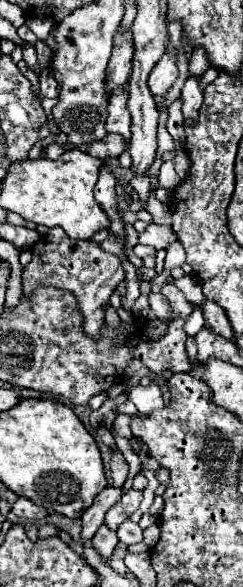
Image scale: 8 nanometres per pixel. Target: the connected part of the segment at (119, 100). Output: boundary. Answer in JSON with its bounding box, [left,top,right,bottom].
[106,86,130,142]

